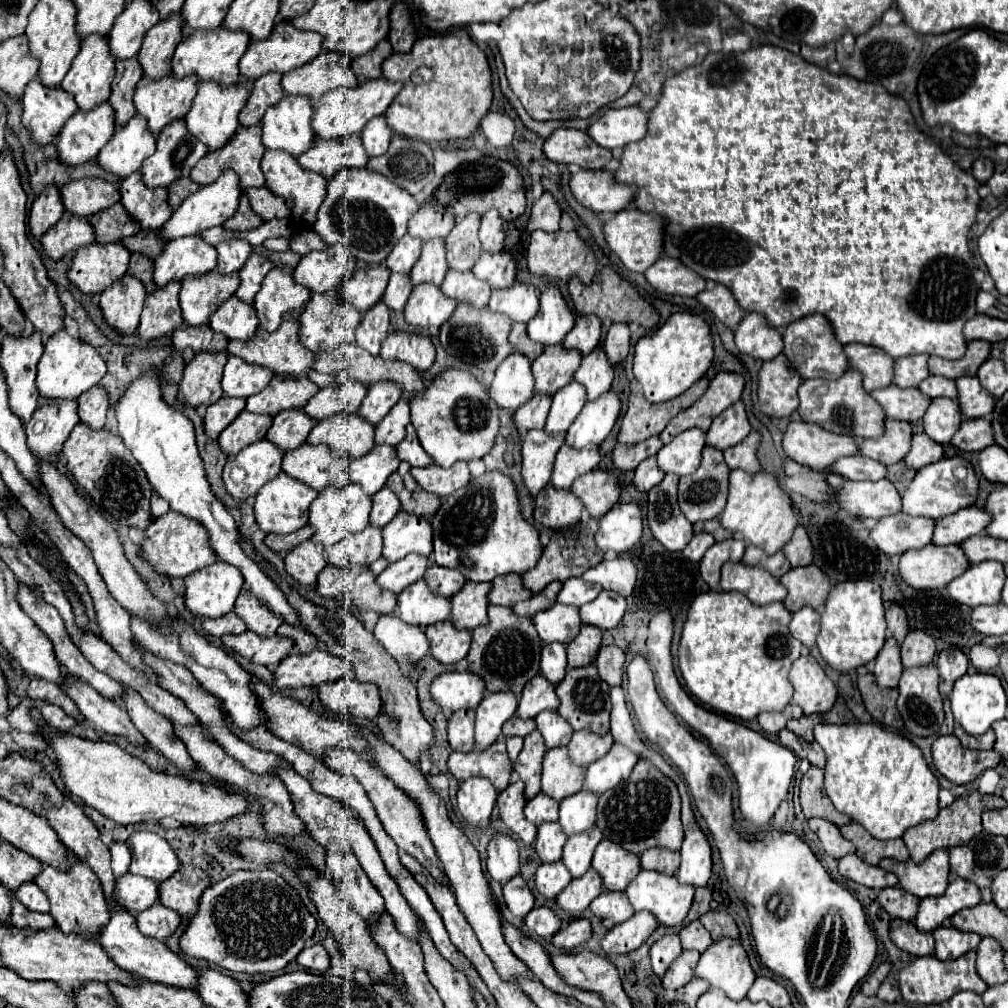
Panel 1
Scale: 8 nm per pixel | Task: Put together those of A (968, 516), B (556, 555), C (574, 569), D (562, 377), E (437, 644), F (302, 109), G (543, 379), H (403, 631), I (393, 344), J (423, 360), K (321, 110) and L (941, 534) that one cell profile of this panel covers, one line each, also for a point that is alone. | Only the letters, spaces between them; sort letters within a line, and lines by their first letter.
A L
B C
D G
E
F
H
I J
K

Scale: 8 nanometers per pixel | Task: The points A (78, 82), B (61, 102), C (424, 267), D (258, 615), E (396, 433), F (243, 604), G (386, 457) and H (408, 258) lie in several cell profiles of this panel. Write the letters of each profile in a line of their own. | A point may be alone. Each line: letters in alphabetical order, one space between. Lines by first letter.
A
B
C
D F
E
G
H

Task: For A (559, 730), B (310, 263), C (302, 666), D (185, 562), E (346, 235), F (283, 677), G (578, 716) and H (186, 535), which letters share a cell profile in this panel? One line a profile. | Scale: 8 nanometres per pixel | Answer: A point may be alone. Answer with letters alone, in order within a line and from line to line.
A
B
C F
D H
E
G

